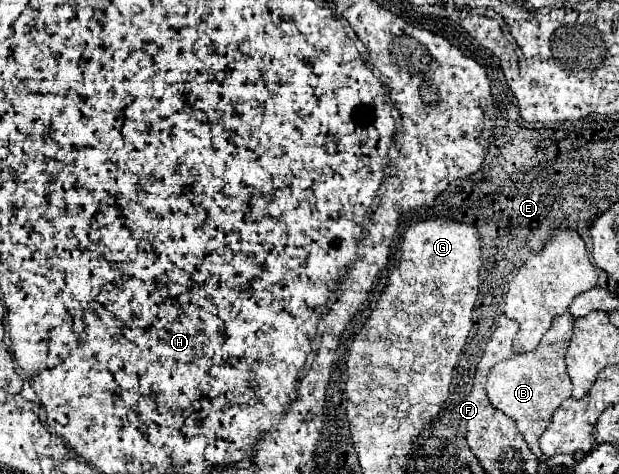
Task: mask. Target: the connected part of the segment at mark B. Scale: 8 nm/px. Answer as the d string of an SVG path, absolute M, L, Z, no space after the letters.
M569 313L555 317L551 329L543 335L543 341L537 345L535 351L505 359L497 363L487 375L485 391L489 401L493 403L493 407L503 411L517 423L525 441L529 443L529 449L537 457L543 455L539 449L541 433L549 427L555 409L567 397L571 397L571 379L567 377L565 371L565 351L567 351L567 341L571 339L573 321L575 319Z

